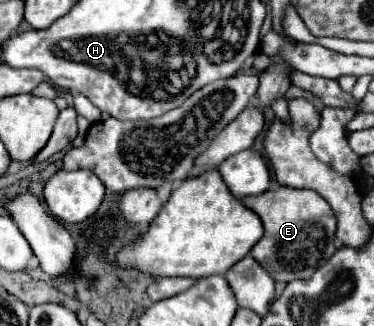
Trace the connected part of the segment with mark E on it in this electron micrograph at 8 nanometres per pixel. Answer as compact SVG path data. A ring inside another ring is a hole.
M279 186L277 190L267 190L259 196L243 198L243 204L259 214L265 226L265 234L253 246L251 256L273 276L273 280L291 282L297 278L309 278L335 254L335 212L315 190Z

